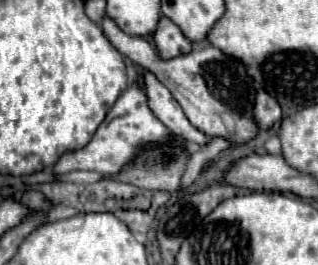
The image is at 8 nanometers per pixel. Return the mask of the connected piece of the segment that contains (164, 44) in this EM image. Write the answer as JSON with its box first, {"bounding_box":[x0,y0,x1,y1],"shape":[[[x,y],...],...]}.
{"bounding_box":[153,17,191,59],"shape":[[[167,17],[159,19],[159,25],[153,33],[153,41],[161,59],[173,59],[185,53],[191,53],[191,41],[183,35],[183,31]]]}

